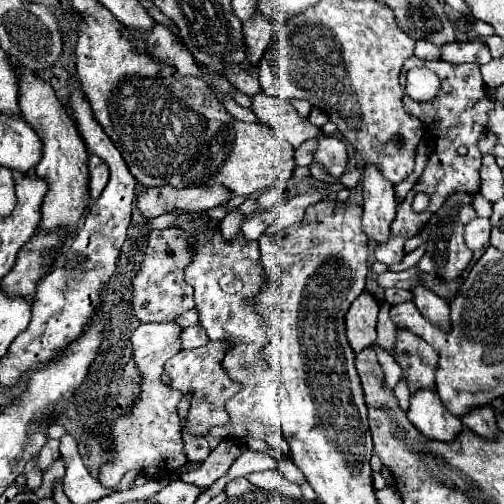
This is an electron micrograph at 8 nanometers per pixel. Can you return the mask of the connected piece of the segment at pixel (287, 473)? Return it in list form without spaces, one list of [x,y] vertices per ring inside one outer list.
[[[288,457],[276,459],[276,461],[278,463],[277,470],[280,471],[288,481],[298,483],[298,485],[304,483],[304,475],[302,475],[302,471],[300,471]]]

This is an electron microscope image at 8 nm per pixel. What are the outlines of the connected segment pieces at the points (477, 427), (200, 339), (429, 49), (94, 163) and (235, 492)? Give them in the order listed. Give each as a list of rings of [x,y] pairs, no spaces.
[[[480,407],[478,411],[470,411],[470,415],[466,415],[466,419],[460,419],[460,421],[464,427],[468,427],[468,429],[472,429],[478,435],[488,437],[488,439],[492,439],[494,433],[498,431],[492,407]]]
[[[200,325],[184,329],[180,339],[182,339],[182,349],[196,349],[196,347],[202,347],[202,345],[206,345],[210,341],[206,331],[202,331]]]
[[[420,39],[420,41],[416,41],[414,55],[420,57],[420,59],[424,59],[424,61],[438,61],[440,47],[434,47],[434,43],[430,43],[426,39]]]
[[[90,155],[88,169],[90,169],[90,203],[94,203],[100,197],[100,193],[104,191],[110,179],[110,173],[108,173],[108,165],[96,155]]]
[[[240,477],[240,479],[232,479],[232,481],[228,483],[226,493],[228,493],[228,497],[240,497],[240,495],[252,491],[252,489],[254,489],[254,485],[252,485],[246,477]]]

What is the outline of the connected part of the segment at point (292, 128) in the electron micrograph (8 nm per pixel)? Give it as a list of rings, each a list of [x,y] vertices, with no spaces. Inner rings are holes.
[[[262,91],[254,95],[252,101],[254,101],[252,111],[256,113],[258,121],[270,125],[276,133],[280,133],[286,141],[290,141],[292,147],[300,147],[306,139],[314,139],[322,131],[308,119],[300,117],[298,111],[288,101],[270,97]]]

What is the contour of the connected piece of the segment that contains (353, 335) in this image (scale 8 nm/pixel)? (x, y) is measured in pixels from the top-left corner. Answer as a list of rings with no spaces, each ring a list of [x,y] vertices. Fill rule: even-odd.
[[[364,291],[346,313],[346,335],[354,351],[362,351],[376,343],[378,301],[370,291]]]

